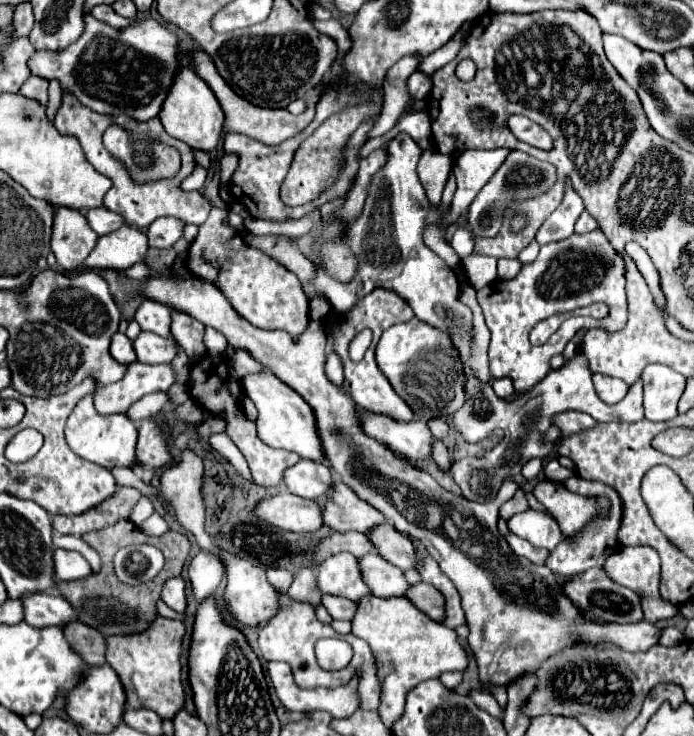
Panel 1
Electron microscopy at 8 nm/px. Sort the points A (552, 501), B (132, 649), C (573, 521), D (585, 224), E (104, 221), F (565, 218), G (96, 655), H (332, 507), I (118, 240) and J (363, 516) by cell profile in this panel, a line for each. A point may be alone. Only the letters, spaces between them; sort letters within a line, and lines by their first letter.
A C
B
D
E
F
G
H J
I

